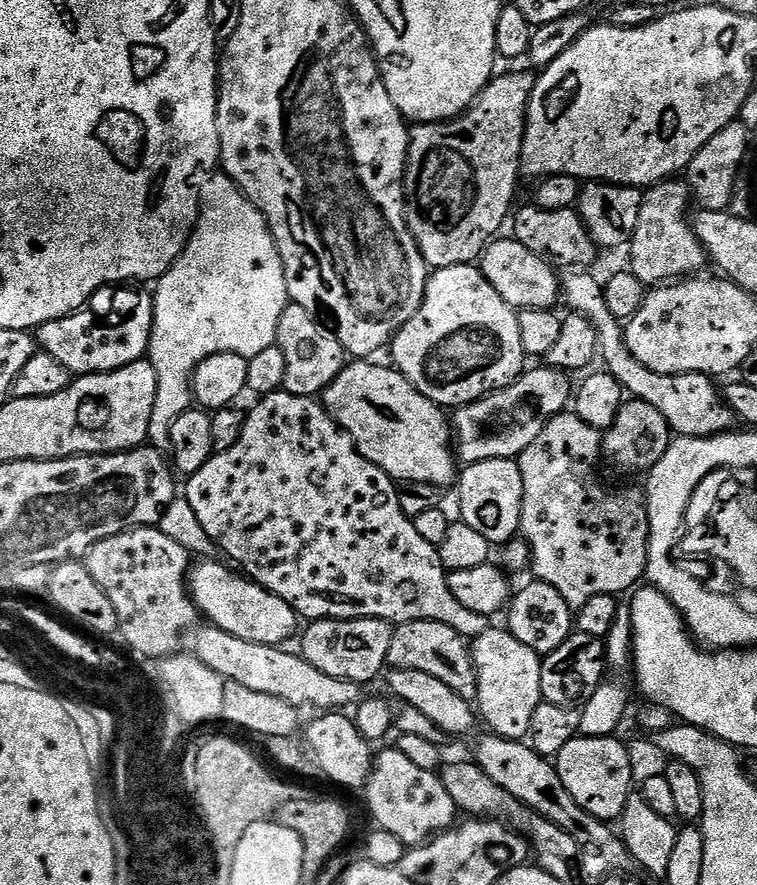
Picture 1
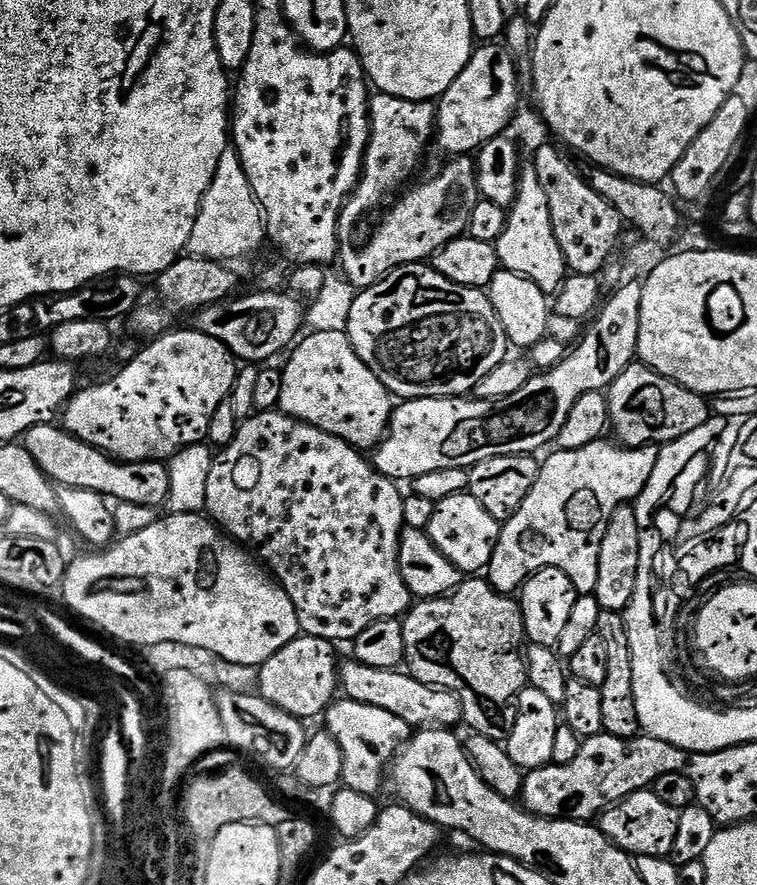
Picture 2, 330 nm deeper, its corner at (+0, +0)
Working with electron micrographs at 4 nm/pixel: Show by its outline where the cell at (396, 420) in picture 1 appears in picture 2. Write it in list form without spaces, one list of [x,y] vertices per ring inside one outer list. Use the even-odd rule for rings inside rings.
[[[309,331],[307,335],[291,349],[292,357],[282,365],[279,411],[320,428],[326,434],[334,434],[354,448],[375,449],[392,421],[392,393],[378,378],[378,374],[374,374],[374,370],[370,370],[370,366],[358,358],[347,331]]]

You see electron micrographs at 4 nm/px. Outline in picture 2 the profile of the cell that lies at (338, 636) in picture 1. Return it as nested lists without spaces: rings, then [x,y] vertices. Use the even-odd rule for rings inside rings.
[[[303,634],[297,636],[295,640],[282,646],[278,654],[259,665],[258,695],[303,722],[310,722],[315,716],[323,717],[337,699],[340,688],[340,664],[336,660],[336,648],[337,645],[331,640]]]

